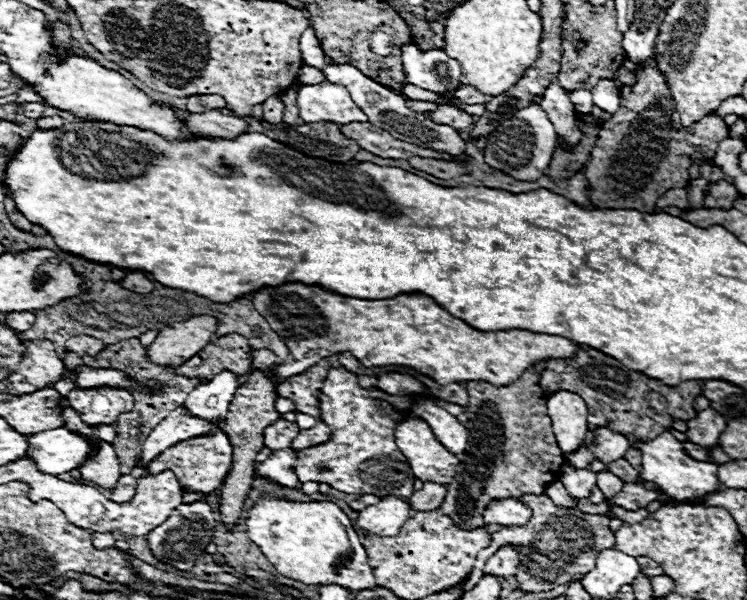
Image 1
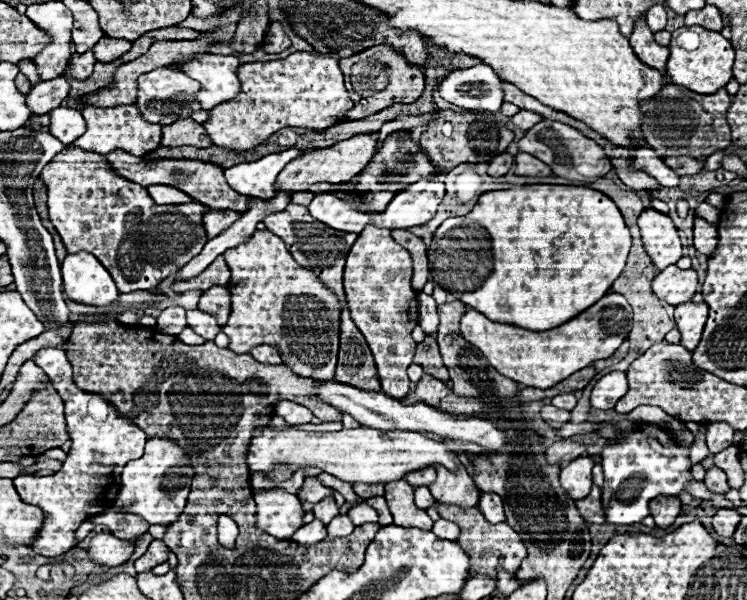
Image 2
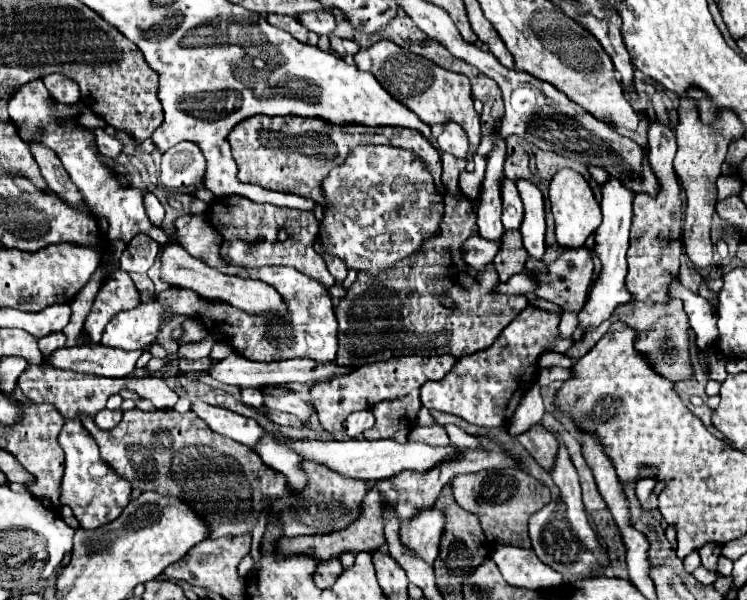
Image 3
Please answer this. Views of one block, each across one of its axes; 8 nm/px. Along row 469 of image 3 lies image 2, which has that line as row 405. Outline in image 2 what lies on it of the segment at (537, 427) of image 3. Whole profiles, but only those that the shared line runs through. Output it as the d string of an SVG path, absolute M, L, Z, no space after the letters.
M552 404L542 406L540 416L542 416L542 418L544 418L544 422L546 422L546 424L550 424L552 428L560 428L562 424L566 424L566 422L570 420L570 412L568 412L568 410L560 410L560 408L552 406Z

